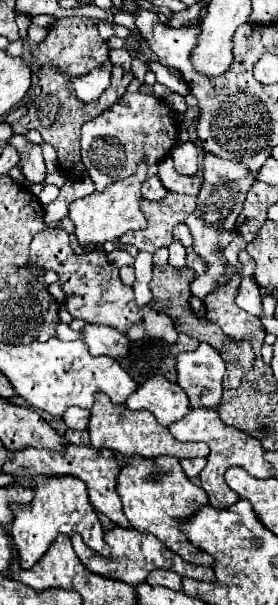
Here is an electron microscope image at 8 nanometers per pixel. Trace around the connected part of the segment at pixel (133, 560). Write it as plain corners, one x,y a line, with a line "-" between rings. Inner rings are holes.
114,526
108,530
108,542
110,542
110,548
112,548
112,556
110,558
102,558
100,554
94,554
94,550
90,550
84,542
82,542
82,536
80,534
72,534
70,536
72,540
72,546
74,546
74,552
76,556
80,558
80,562
94,574
100,574
100,576
106,576
106,578
112,578
112,580
122,580
130,586
134,584
140,584
142,580
146,580
148,572
154,570
154,568
162,568
162,570
172,570
172,572
178,572
180,576
186,576
186,578
194,578
194,580
204,580
204,582
214,582
214,574
212,574
212,568
204,568
204,566
190,566
190,562
178,558
178,554
174,554
172,550
168,550
166,546
162,546
162,542
158,542
158,538
154,538
152,534
142,534
140,530
134,530
132,526
130,528
120,528
120,526

